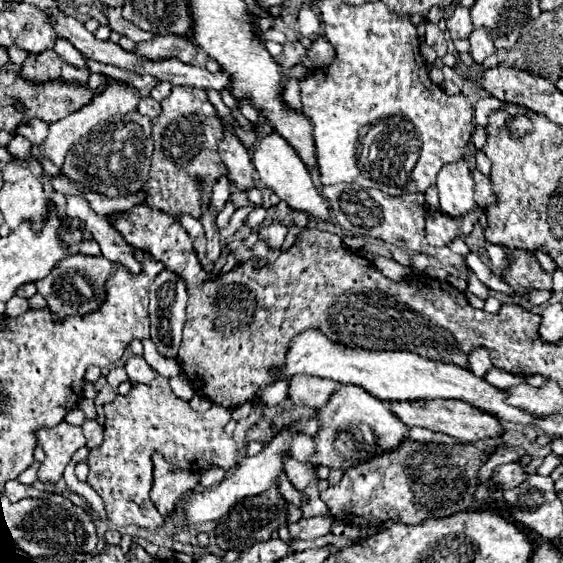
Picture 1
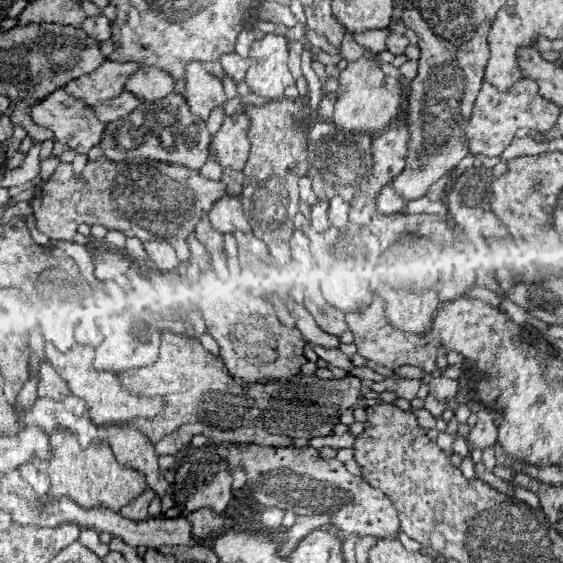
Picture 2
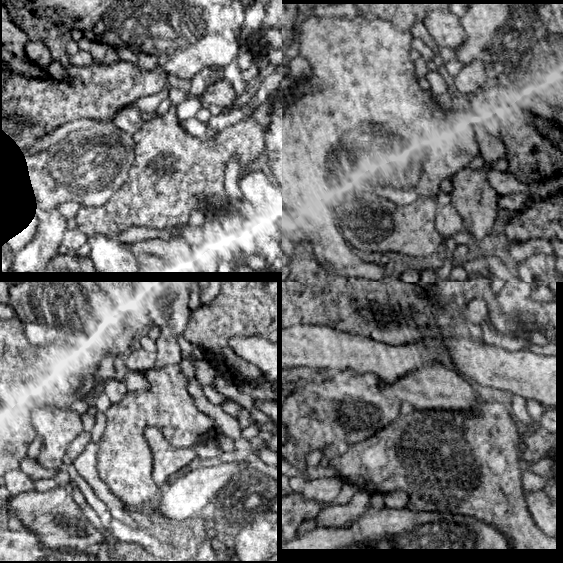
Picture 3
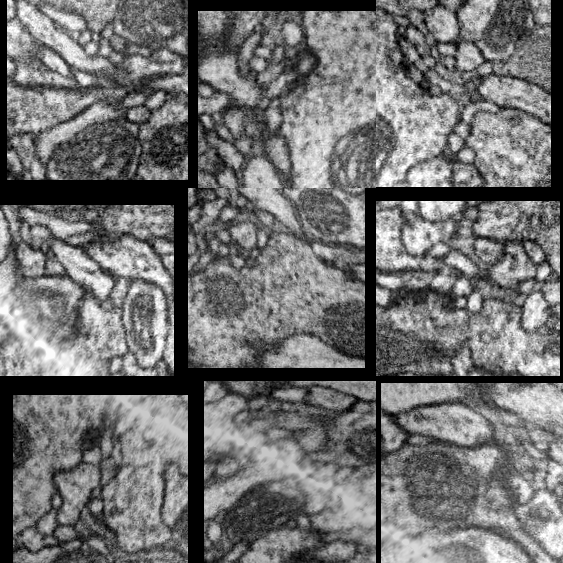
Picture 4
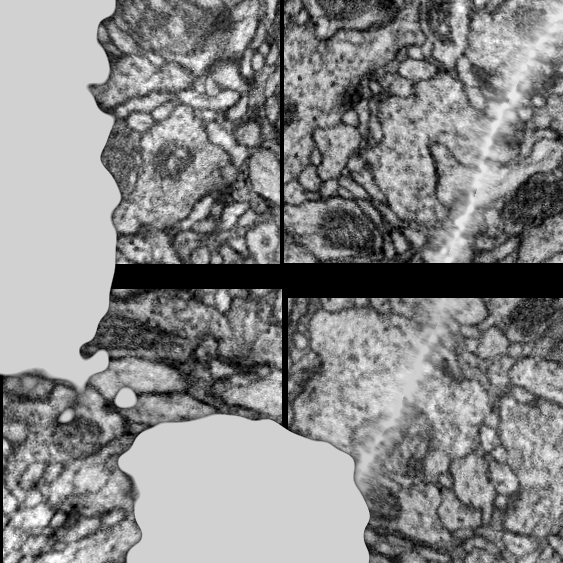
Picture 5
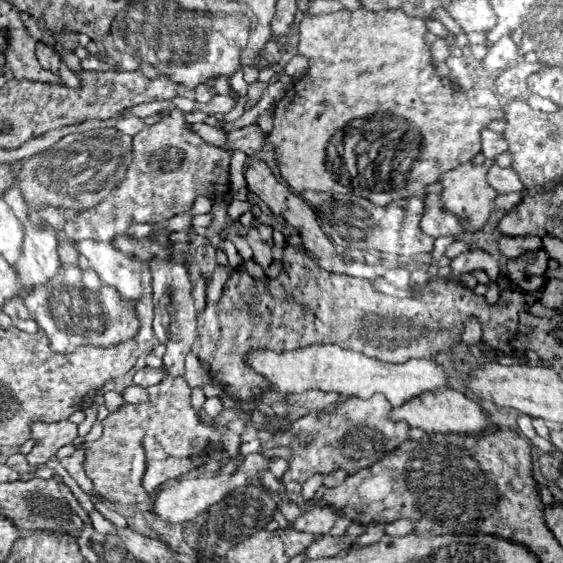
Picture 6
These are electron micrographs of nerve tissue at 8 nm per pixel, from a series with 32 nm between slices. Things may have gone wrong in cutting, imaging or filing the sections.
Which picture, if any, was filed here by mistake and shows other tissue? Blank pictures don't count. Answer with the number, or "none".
2

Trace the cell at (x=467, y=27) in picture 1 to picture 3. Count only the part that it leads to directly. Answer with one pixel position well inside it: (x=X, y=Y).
(x=443, y=27)

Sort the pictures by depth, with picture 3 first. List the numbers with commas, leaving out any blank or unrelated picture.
3, 6, 5, 4, 1

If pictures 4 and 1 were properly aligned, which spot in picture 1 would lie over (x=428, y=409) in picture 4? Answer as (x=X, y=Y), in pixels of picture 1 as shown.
(x=425, y=401)

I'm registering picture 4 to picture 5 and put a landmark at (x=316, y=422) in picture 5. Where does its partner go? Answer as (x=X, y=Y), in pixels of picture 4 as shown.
(x=301, y=130)

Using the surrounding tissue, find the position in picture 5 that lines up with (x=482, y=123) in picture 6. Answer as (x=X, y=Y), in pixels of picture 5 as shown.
(x=477, y=416)

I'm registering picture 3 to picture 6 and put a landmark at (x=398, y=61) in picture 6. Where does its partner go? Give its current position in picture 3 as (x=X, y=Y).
(x=387, y=75)

